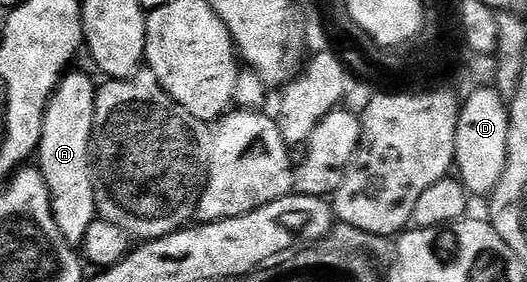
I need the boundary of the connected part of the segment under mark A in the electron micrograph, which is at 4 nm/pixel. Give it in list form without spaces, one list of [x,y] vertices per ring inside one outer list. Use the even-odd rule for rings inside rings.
[[[67,71],[58,83],[58,89],[50,95],[36,153],[36,167],[41,170],[50,191],[52,214],[56,218],[56,226],[60,226],[60,234],[64,234],[71,246],[78,246],[88,234],[88,226],[92,226],[98,216],[90,158],[98,88],[88,73],[74,71]]]

